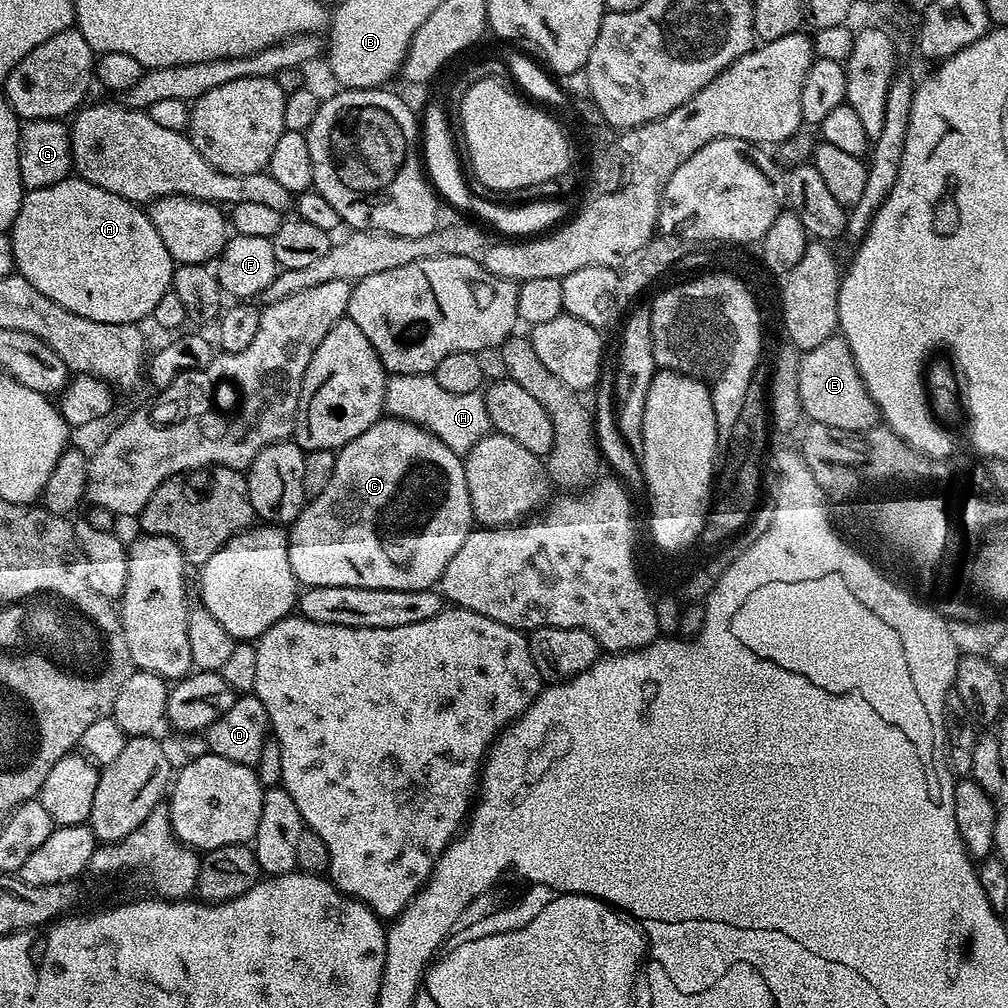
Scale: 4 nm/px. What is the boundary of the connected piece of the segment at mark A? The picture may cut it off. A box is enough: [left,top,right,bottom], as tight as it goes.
[10,178,174,324]

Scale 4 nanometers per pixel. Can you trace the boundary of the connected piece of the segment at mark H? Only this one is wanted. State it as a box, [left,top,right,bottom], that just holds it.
[384,374,492,454]

